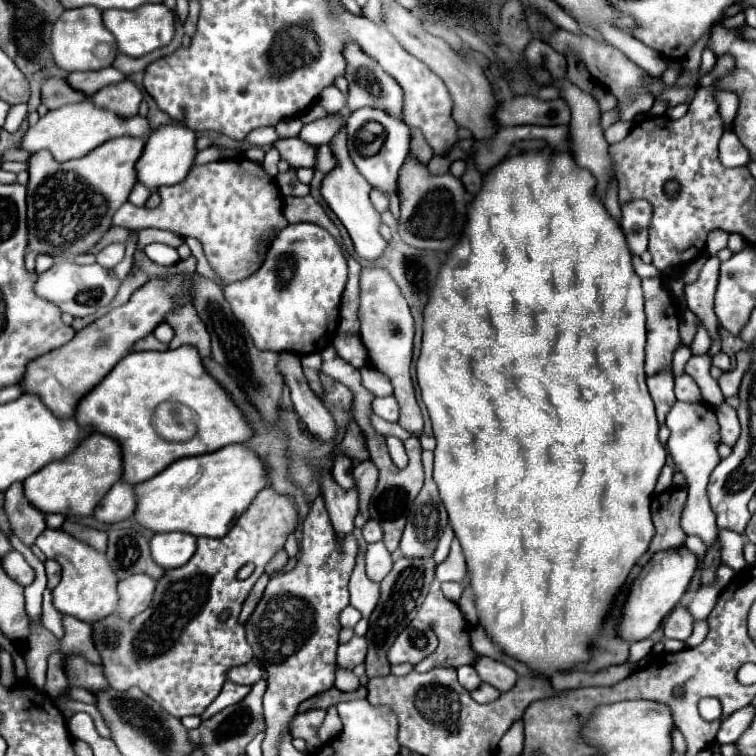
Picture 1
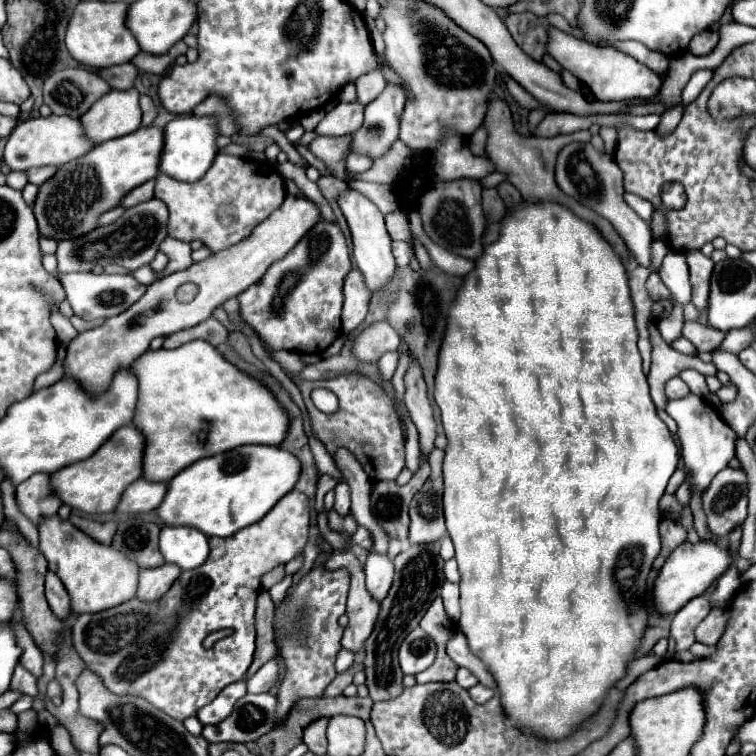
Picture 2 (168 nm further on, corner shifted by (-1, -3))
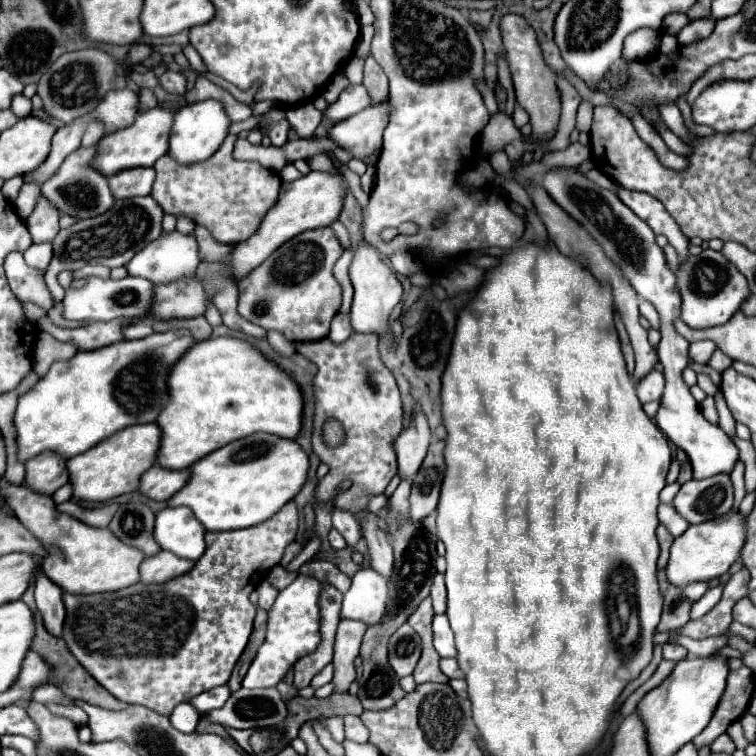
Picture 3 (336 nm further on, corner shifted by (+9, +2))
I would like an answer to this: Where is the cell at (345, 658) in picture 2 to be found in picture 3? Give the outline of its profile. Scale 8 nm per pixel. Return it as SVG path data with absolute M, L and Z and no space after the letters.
M328 664L322 672L318 672L318 674L314 676L314 680L310 682L310 686L312 686L312 688L320 688L322 684L326 684L326 682L330 682L330 680L332 680L332 674L334 674L334 666L332 666L332 664Z

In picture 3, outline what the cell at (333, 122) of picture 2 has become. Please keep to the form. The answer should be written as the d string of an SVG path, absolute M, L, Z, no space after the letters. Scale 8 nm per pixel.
M348 86L334 104L328 104L328 108L322 112L328 120L332 122L340 122L346 120L354 114L358 114L360 110L364 110L370 104L368 100L368 92L364 92L364 86Z

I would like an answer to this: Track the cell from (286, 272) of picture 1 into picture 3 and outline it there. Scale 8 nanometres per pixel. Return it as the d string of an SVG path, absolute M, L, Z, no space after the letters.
M328 226L294 236L238 282L238 312L252 324L278 330L292 342L326 338L342 302L340 284L332 276L332 266L342 252L344 246Z

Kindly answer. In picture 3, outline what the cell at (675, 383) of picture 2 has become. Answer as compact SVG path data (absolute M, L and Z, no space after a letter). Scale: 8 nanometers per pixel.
M650 372L644 380L640 380L636 384L638 388L638 398L642 404L646 402L652 402L652 400L660 400L662 392L664 392L664 386L666 386L666 380L664 380L664 374L662 372Z

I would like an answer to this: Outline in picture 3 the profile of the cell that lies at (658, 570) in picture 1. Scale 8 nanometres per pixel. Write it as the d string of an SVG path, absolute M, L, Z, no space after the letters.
M728 512L728 516L720 516L720 520L708 520L704 524L690 526L682 536L674 540L670 548L670 560L666 564L668 582L674 586L686 586L692 582L708 582L712 578L720 578L740 558L744 536L746 520L740 516L740 512Z

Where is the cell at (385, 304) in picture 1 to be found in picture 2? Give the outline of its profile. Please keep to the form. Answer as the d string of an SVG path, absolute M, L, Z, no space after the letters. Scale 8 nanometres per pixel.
M414 361L404 377L406 381L406 395L404 395L404 403L408 407L408 413L418 429L418 441L420 441L420 449L422 455L428 457L430 451L434 449L434 439L436 439L436 421L434 421L434 409L432 403L428 399L428 391L426 391L426 383L422 379L422 371L418 367L418 363Z

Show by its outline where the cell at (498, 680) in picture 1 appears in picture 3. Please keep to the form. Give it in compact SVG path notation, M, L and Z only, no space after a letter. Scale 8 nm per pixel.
M434 616L434 648L442 658L456 658L456 646L454 646L454 634L450 632L450 624L448 624L448 616Z

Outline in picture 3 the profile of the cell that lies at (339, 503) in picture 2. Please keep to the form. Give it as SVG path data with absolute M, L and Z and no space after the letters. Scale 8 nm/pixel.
M338 506L332 508L332 526L344 534L348 546L352 546L360 540L360 526L356 524L356 518Z

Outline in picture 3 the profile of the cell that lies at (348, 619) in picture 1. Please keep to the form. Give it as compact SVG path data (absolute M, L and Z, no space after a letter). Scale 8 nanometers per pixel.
M362 566L354 578L350 590L344 594L342 618L362 620L366 624L378 624L386 608L386 580L370 566Z

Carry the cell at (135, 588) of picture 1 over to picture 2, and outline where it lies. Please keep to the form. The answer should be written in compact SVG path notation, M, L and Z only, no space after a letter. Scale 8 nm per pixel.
M164 563L158 569L142 569L136 597L142 601L160 599L170 589L170 585L180 577L180 573L182 571L174 563Z

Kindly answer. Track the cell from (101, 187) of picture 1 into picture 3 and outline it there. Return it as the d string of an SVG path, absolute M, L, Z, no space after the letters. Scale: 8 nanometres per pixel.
M156 106L148 112L140 112L132 126L116 130L116 132L100 138L100 142L96 144L96 156L90 162L92 168L108 178L108 176L114 176L116 172L122 172L122 170L128 170L128 168L154 166L154 162L160 156L164 156L166 150L168 150L170 126L172 126L172 112L170 110L164 110L164 108Z

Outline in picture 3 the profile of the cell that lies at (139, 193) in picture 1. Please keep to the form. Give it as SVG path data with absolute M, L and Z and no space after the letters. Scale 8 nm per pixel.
M130 168L108 178L112 196L116 200L132 196L148 196L154 182L154 168Z

